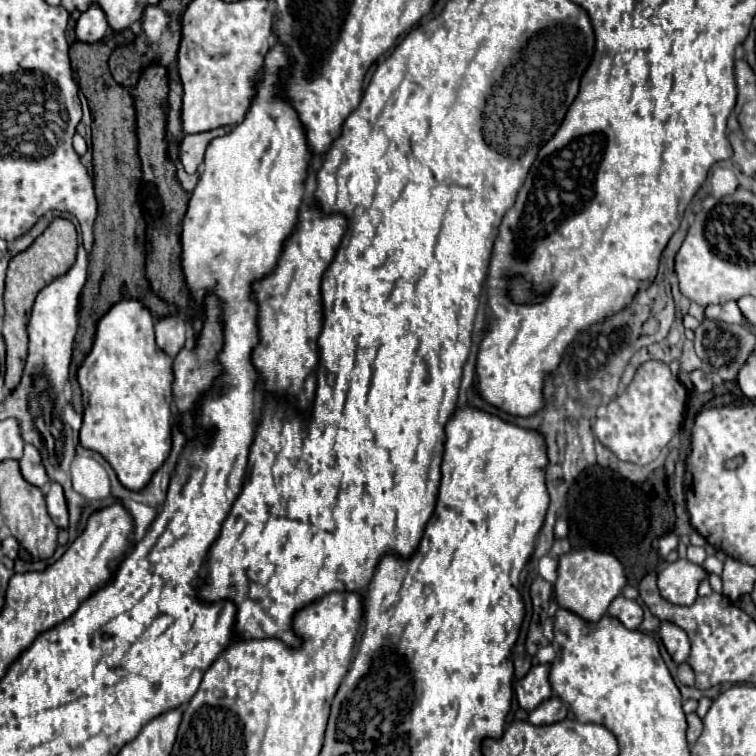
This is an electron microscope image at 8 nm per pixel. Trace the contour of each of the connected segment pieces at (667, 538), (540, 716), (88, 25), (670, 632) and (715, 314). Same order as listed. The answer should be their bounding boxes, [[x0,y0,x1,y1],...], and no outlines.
[[659,534,679,556],[529,696,567,726],[75,6,107,44],[659,622,691,664],[705,302,745,326]]

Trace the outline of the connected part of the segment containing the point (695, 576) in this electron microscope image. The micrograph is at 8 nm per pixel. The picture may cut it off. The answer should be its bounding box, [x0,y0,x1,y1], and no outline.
[657,560,707,606]

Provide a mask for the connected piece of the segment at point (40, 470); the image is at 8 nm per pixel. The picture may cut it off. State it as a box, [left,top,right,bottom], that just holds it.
[19,444,49,488]

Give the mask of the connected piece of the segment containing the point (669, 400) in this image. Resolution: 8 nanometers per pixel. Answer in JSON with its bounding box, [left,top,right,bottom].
[593,360,685,464]

